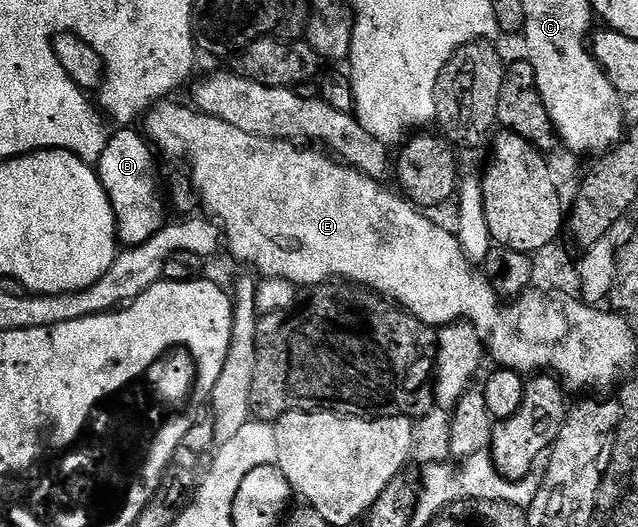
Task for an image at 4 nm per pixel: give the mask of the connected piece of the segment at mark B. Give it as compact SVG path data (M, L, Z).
M129 128L122 132L114 131L103 150L101 160L95 166L117 219L117 239L125 246L147 242L147 238L151 238L167 223L165 204L157 189L157 168L153 165L155 152L150 141L140 131L137 132Z

